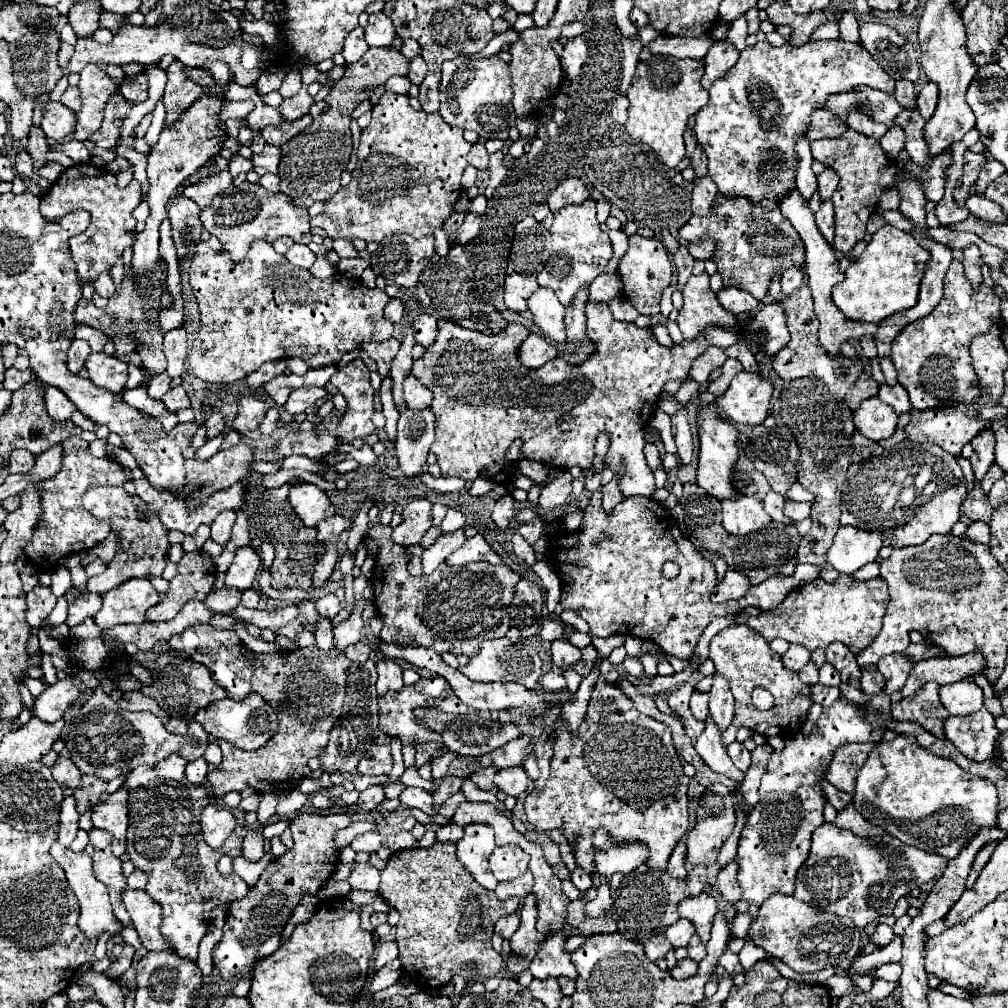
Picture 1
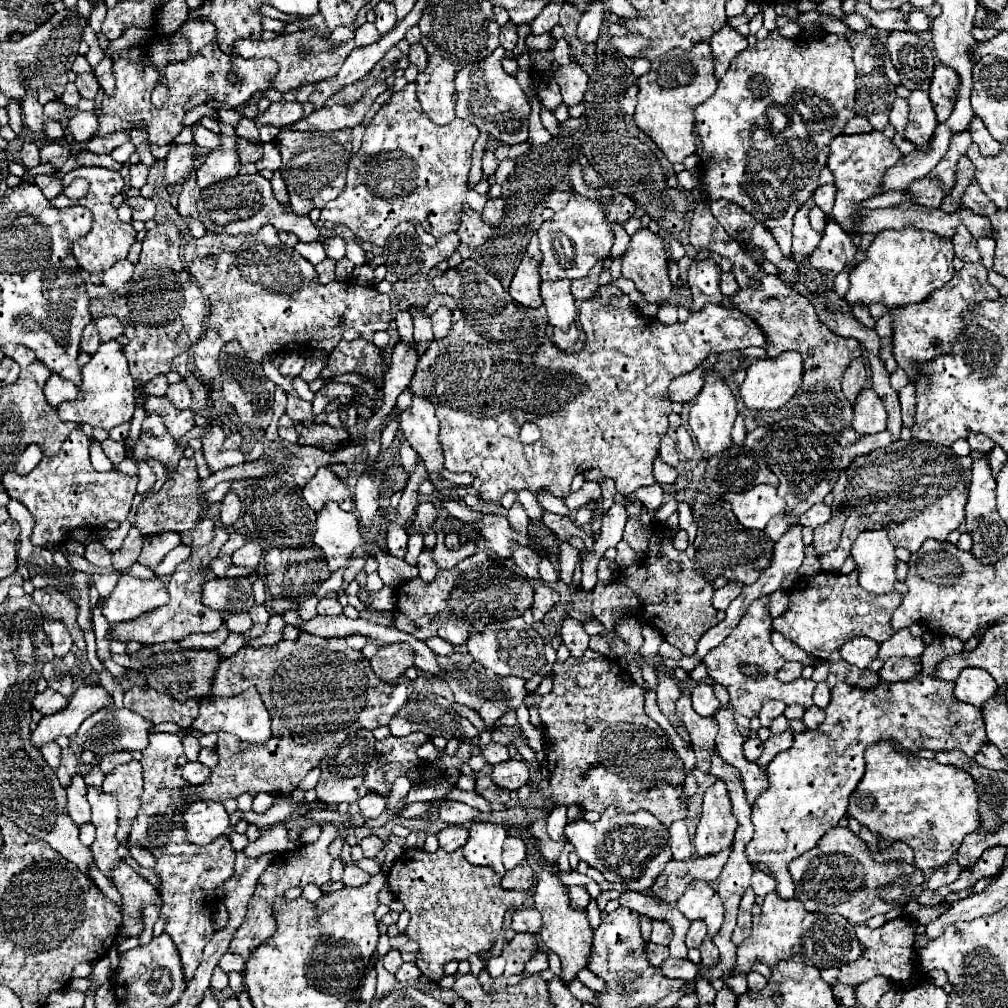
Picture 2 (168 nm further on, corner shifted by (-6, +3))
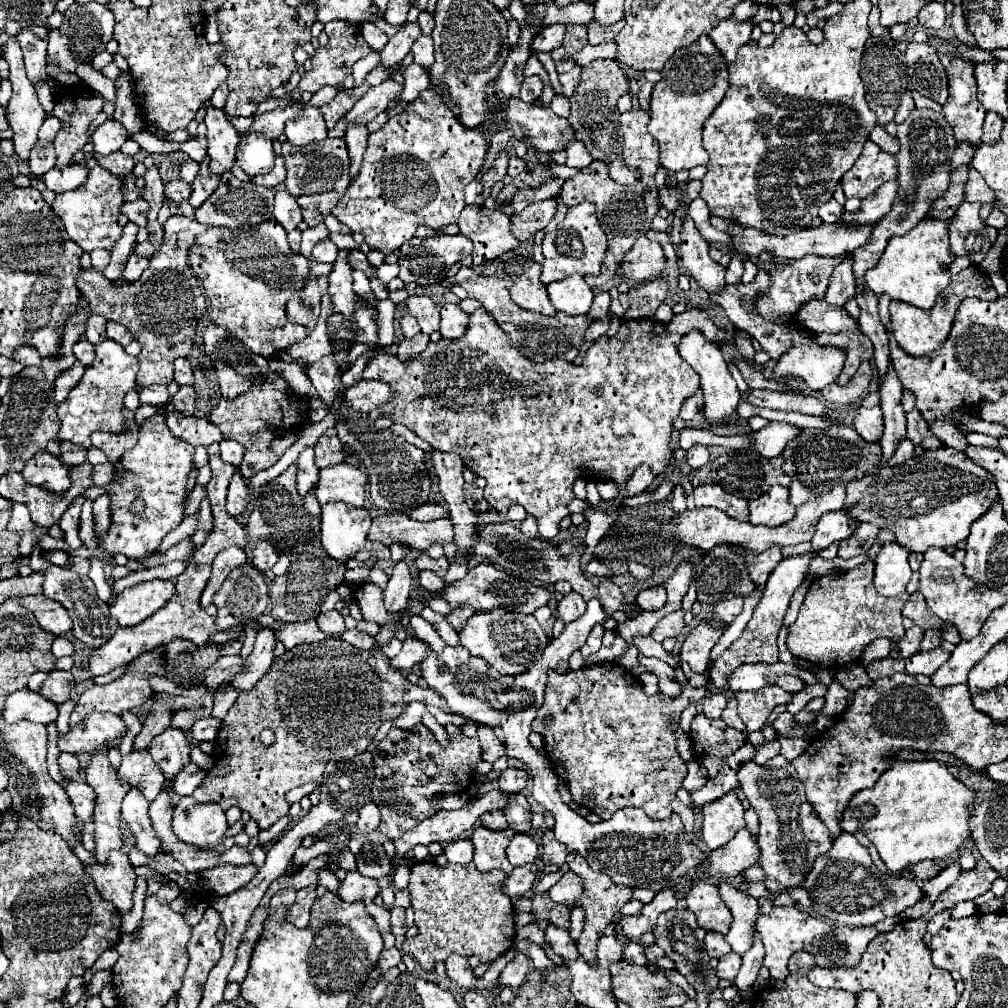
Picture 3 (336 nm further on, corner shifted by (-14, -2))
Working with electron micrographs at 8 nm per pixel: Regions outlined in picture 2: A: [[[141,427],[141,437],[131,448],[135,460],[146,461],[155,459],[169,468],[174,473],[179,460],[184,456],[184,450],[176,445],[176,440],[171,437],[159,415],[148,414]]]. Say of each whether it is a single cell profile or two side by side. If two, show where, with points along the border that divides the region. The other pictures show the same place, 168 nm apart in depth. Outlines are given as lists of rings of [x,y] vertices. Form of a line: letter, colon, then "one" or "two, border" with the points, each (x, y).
A: one

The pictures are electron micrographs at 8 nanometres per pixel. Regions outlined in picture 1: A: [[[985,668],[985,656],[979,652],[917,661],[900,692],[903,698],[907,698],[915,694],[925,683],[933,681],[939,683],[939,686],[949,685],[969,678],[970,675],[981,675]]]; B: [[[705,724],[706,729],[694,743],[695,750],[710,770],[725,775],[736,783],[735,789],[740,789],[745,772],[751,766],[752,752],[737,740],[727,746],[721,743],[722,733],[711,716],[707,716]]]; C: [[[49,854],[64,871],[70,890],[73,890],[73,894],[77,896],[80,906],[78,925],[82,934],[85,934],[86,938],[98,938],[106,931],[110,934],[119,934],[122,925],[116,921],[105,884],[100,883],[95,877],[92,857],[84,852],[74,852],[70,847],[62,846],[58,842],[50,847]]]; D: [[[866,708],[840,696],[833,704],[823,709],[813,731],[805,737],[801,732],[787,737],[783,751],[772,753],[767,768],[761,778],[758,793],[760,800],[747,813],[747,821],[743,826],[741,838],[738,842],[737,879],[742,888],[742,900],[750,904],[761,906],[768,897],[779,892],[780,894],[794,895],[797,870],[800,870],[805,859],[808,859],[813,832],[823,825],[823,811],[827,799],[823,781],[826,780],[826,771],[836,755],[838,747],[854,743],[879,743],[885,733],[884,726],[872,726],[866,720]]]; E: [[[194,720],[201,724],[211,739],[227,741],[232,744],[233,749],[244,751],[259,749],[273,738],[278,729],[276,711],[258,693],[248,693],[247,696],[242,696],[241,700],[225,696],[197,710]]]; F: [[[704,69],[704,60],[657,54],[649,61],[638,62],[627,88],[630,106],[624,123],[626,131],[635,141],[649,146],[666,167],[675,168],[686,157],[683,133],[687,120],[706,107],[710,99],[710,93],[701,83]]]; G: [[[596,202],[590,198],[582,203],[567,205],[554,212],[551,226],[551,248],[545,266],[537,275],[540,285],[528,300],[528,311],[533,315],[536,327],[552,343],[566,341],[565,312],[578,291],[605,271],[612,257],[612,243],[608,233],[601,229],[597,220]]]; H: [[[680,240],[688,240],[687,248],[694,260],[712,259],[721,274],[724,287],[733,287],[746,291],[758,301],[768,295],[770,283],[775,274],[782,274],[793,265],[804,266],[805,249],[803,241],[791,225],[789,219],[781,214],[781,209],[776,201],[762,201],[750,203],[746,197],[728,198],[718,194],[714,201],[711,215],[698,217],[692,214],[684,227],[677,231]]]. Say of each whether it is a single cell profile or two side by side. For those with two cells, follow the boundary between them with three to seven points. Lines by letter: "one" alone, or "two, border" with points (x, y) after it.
A: one
B: two, border (726, 746), (726, 754), (730, 760), (744, 772)
C: one
D: one
E: one
F: one
G: two, border (540, 286), (549, 287), (565, 308)
H: two, border (689, 242), (697, 242), (704, 235), (708, 235), (715, 244), (712, 258)

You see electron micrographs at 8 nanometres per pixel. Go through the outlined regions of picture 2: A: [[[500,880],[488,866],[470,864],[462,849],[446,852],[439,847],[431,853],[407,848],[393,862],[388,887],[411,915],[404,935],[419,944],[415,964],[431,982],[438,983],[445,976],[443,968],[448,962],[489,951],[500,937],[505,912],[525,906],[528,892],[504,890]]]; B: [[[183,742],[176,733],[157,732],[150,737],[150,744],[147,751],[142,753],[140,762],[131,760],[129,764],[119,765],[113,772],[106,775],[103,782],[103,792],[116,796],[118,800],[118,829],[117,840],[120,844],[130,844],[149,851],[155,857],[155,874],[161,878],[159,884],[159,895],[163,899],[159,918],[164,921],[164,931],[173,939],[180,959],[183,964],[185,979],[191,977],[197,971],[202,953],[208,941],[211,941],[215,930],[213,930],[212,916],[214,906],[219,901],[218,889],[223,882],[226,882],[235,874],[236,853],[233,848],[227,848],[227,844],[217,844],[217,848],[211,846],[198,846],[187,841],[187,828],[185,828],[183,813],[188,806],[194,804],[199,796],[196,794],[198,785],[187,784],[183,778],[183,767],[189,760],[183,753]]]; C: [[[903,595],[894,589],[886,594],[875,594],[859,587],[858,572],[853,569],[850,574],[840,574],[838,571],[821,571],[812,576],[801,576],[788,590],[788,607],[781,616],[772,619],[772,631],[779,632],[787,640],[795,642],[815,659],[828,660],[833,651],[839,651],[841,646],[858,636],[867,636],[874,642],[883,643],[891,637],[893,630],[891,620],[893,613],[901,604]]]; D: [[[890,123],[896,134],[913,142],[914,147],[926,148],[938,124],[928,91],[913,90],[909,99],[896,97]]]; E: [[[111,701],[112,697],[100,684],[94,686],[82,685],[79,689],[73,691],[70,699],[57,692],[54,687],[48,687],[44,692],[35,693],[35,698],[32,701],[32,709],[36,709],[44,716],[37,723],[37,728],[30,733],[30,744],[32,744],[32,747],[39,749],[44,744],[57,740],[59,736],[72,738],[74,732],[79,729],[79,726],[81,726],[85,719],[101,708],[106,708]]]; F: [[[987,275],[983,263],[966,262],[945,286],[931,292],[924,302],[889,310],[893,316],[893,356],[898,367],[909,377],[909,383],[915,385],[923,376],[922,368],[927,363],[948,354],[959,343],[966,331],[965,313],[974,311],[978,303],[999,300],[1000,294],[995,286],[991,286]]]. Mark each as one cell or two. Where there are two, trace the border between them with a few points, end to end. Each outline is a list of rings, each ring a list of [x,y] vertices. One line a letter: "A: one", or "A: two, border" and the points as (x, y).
A: one
B: two, border (140, 762), (143, 789), (140, 796), (140, 806), (132, 820), (126, 843)
C: one
D: two, border (908, 99), (908, 123), (903, 136)
E: two, border (68, 699), (66, 706), (62, 710), (44, 715)
F: one

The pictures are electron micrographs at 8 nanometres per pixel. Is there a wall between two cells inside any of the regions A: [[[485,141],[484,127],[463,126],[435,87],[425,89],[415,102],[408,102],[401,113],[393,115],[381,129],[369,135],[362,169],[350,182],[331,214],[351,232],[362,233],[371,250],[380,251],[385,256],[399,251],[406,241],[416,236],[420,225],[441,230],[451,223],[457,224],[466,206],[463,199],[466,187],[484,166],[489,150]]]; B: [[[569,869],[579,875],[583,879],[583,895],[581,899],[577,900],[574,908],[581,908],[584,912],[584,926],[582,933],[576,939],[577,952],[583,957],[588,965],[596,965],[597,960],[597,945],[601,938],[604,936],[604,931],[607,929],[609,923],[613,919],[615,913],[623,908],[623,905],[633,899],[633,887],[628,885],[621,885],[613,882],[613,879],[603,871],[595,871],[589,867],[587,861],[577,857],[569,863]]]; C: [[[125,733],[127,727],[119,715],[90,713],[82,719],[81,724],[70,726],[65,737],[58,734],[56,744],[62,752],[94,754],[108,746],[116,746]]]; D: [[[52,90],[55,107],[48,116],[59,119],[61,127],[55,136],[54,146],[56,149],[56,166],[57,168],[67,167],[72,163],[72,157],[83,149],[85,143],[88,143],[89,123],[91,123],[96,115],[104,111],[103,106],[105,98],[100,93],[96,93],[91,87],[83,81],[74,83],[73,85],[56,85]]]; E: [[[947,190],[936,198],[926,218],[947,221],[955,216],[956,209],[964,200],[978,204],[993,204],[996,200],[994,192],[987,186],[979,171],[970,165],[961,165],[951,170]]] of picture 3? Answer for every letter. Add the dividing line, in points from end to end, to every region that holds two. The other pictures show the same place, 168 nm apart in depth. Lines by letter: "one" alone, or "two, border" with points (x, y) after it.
A: one
B: one
C: one
D: one
E: two, border (970, 167), (967, 171), (963, 187), (965, 199)

